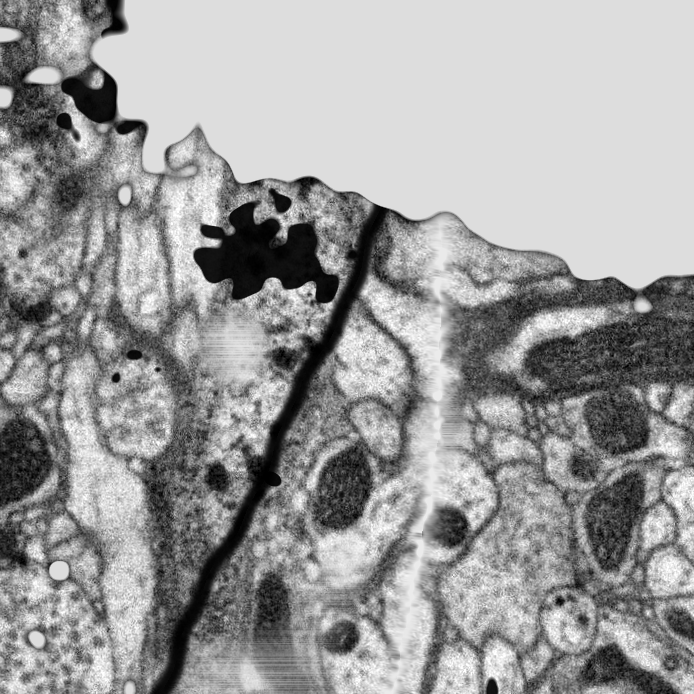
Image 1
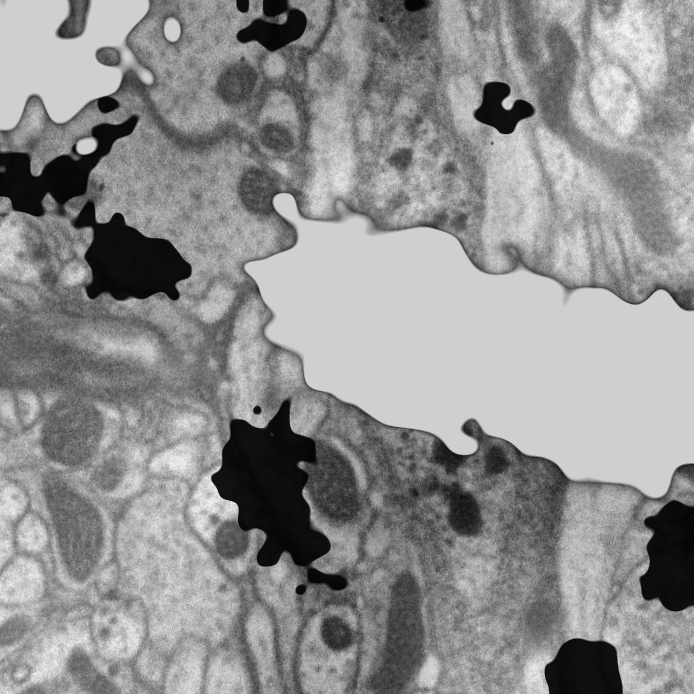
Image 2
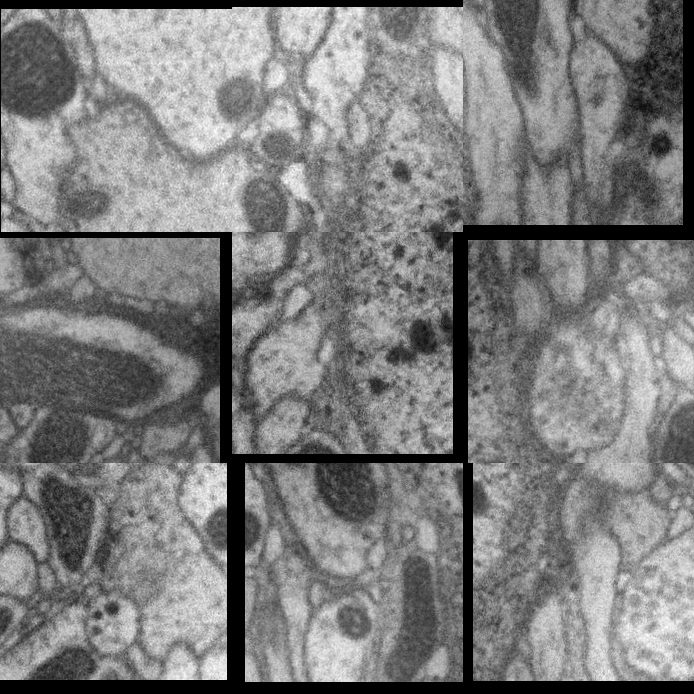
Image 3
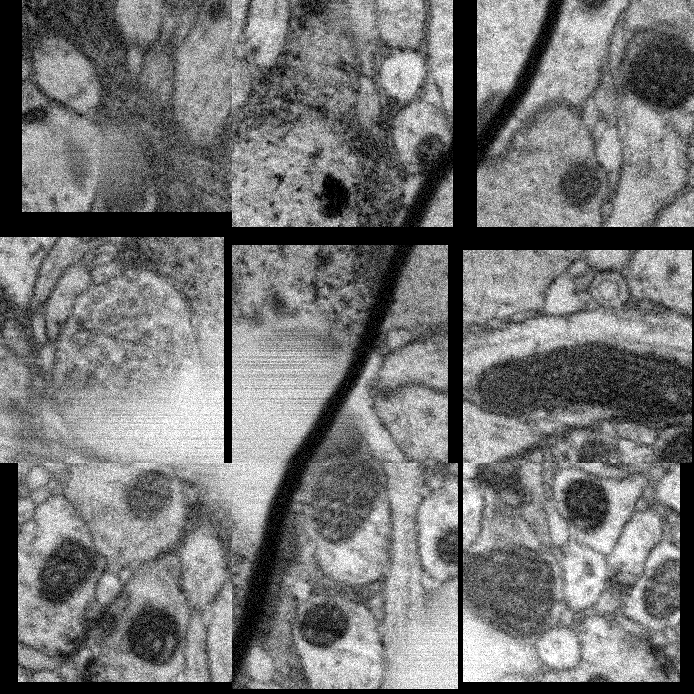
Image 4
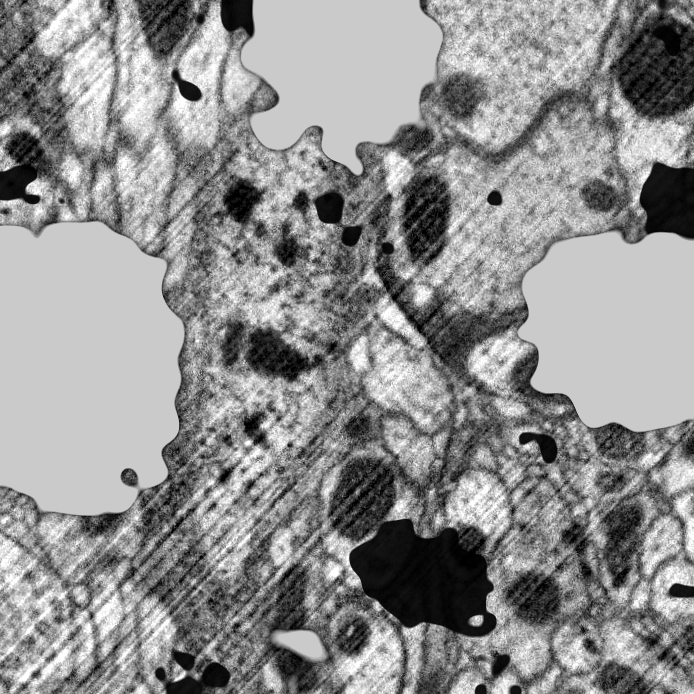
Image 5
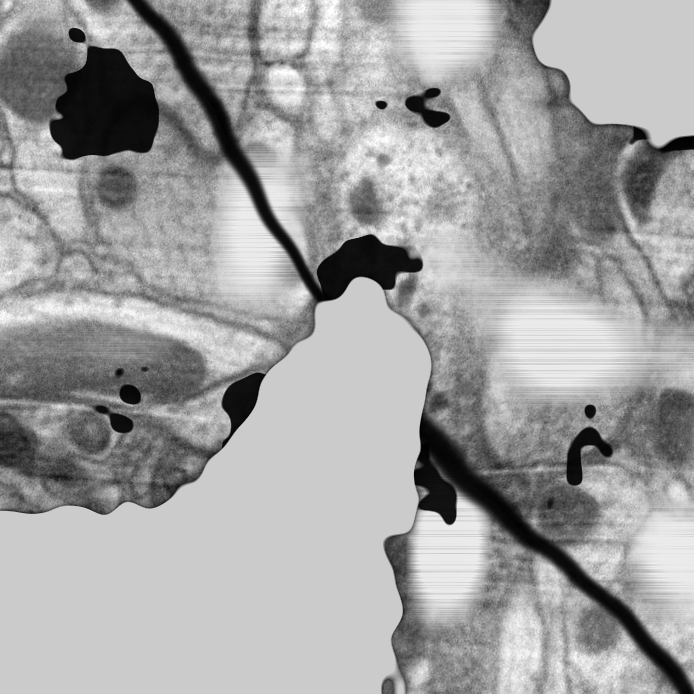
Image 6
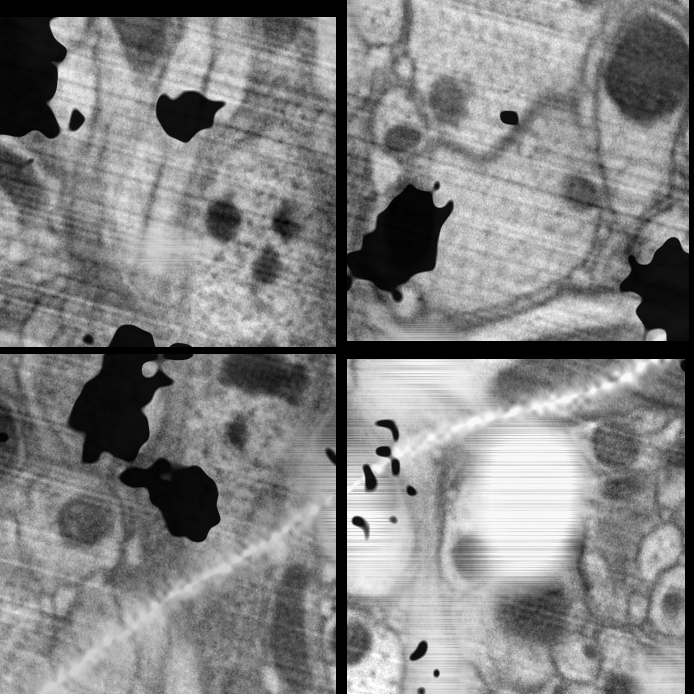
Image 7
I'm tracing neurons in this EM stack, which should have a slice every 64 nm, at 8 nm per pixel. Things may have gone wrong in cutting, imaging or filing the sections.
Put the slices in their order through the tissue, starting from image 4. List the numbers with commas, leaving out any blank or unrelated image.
4, 6, 7, 5, 3, 1, 2

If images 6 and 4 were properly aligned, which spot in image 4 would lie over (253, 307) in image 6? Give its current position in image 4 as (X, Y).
(413, 318)

